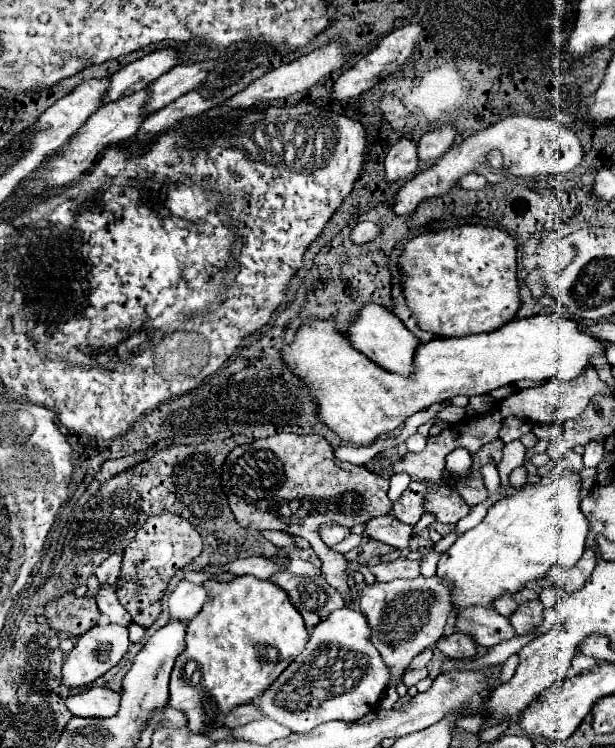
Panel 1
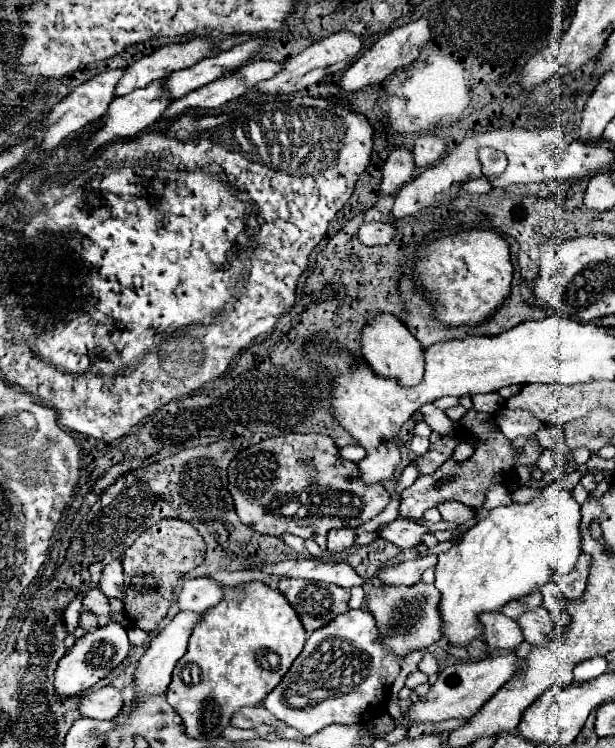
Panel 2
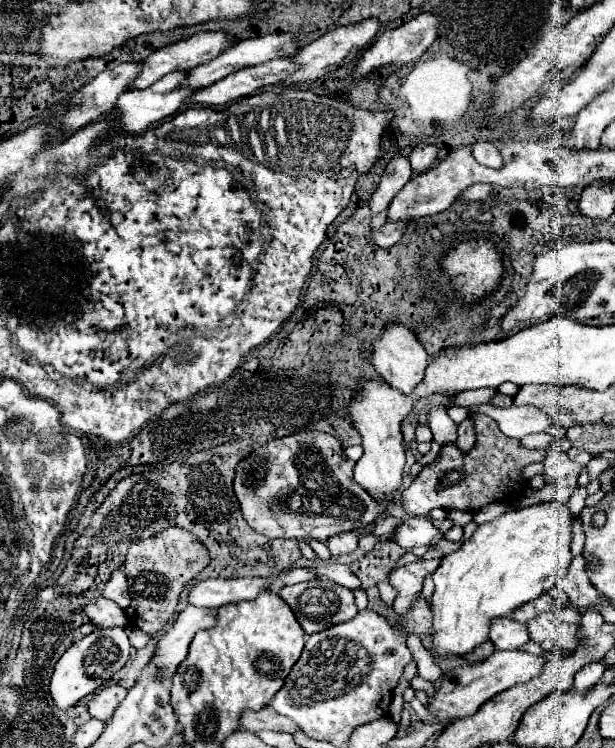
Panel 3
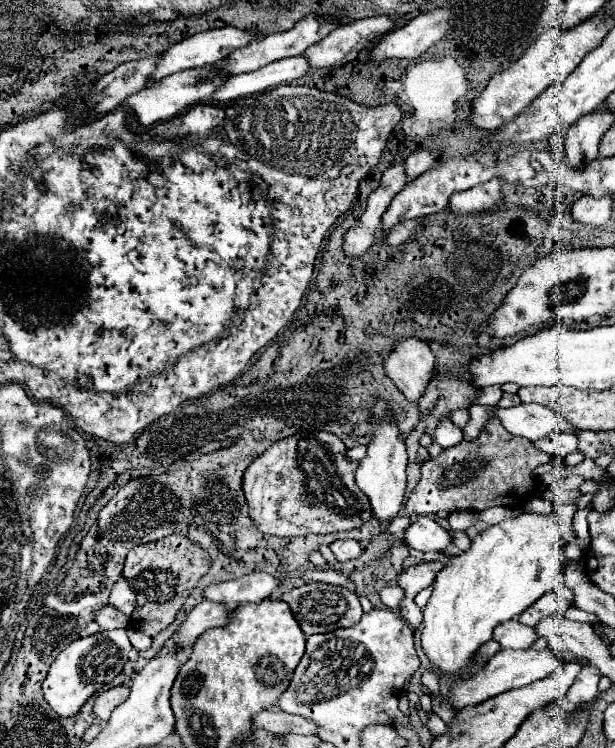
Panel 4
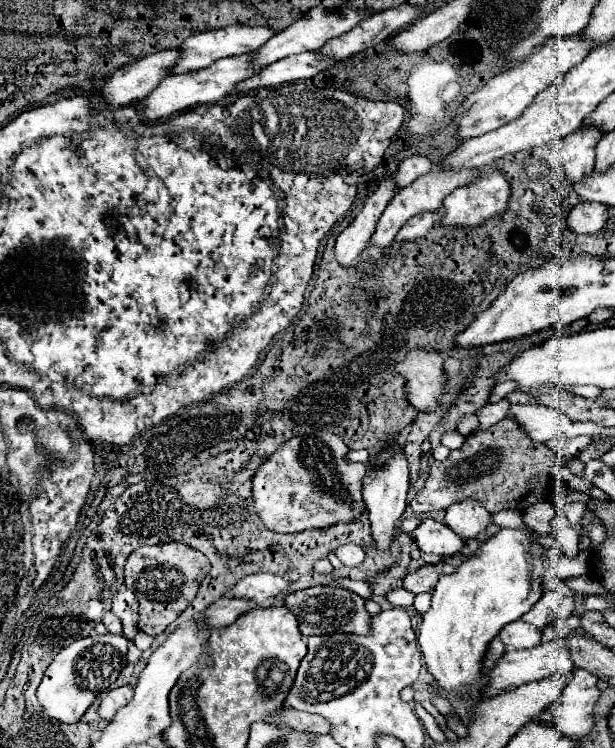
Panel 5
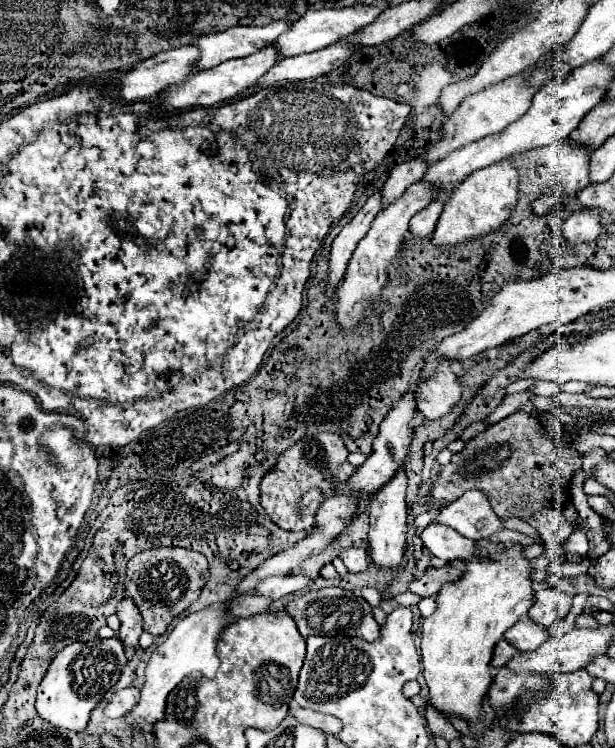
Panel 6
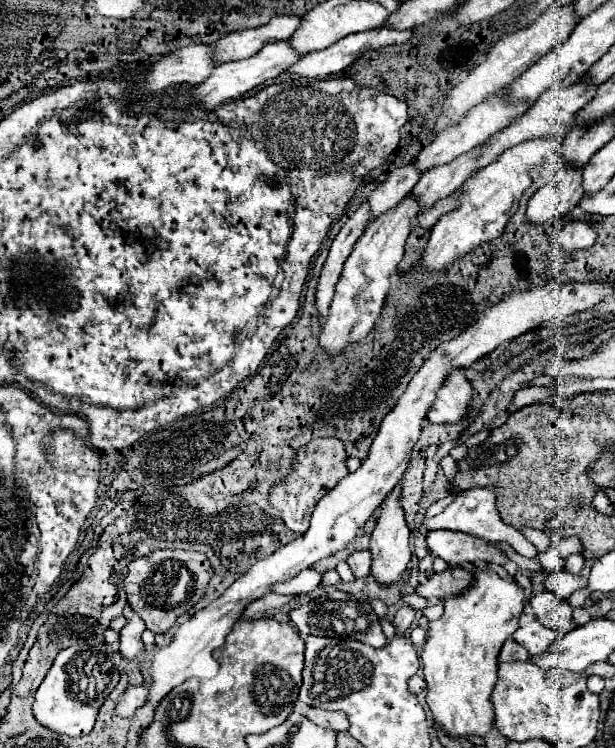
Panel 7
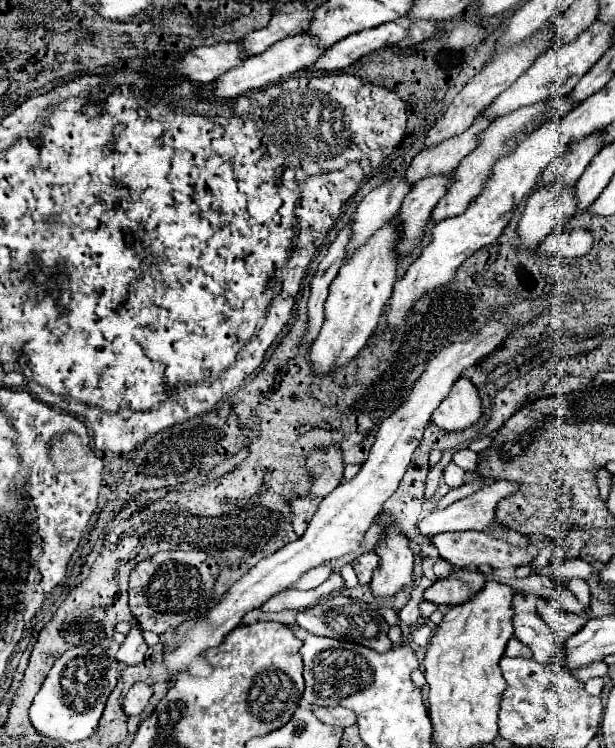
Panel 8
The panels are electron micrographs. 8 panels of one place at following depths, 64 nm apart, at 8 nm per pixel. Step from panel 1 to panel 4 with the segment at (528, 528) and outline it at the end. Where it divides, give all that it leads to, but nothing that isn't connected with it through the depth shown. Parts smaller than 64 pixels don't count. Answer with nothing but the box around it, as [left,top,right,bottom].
[422,514,564,678]

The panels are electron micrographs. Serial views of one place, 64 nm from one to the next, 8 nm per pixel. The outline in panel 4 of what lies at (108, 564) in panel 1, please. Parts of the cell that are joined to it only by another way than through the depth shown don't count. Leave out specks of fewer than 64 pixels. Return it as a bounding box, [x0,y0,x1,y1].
[110,578,136,616]

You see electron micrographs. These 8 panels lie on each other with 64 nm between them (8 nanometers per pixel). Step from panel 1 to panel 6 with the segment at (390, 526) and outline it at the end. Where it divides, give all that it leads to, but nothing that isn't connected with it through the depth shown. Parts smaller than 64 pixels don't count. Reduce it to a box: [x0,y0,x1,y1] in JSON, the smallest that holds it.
[420,522,478,562]

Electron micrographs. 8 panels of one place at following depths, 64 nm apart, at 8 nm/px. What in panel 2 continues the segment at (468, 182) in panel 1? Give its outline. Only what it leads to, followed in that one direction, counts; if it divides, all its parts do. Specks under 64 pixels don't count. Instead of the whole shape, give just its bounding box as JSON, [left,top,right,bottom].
[462,180,492,194]

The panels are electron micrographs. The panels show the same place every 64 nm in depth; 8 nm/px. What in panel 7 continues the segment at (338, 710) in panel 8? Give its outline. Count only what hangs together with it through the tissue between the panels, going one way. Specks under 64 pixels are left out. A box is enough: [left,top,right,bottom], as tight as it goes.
[304,708,350,732]

